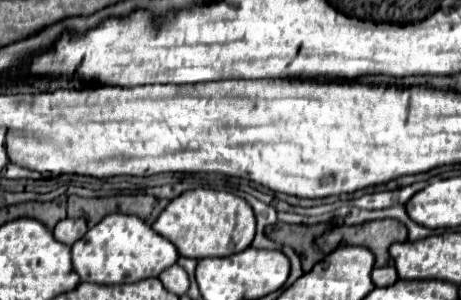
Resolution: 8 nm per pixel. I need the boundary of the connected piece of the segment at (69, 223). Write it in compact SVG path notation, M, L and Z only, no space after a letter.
M62 219L58 221L58 225L54 227L54 237L64 243L64 245L72 245L76 243L84 233L88 231L86 221L84 219Z

